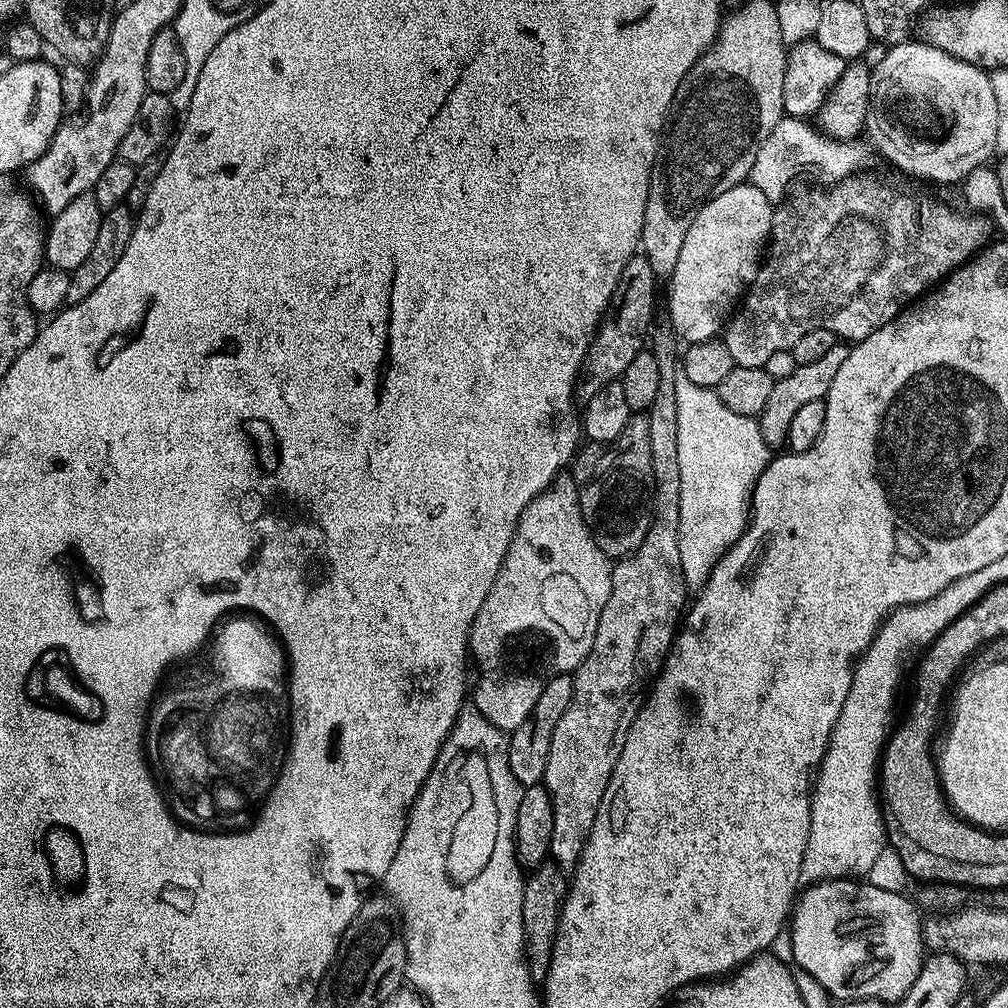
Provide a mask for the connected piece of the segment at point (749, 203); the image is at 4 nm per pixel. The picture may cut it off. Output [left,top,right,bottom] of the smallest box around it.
[667,182,773,344]

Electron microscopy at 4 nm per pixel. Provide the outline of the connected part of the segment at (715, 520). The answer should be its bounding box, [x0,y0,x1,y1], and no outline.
[674,377,770,589]

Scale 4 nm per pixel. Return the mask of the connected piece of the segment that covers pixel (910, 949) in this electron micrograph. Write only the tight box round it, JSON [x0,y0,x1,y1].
[790,878,926,1002]

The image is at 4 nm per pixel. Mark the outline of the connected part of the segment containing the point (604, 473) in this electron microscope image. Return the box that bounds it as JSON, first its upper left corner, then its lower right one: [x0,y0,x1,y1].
[579,415,652,558]

